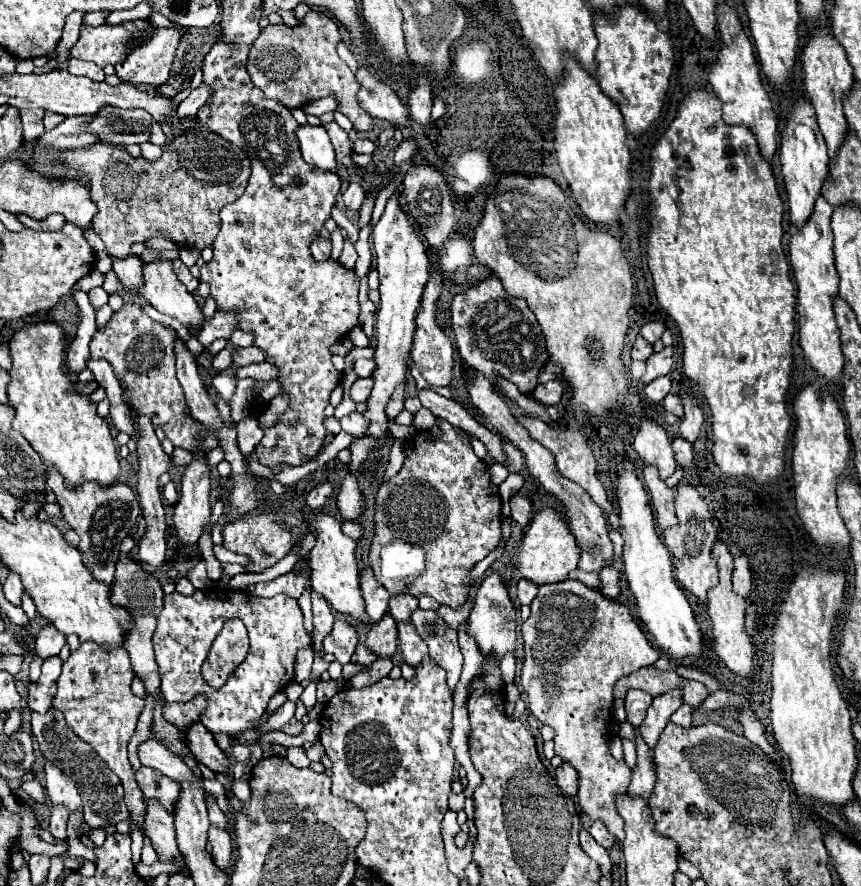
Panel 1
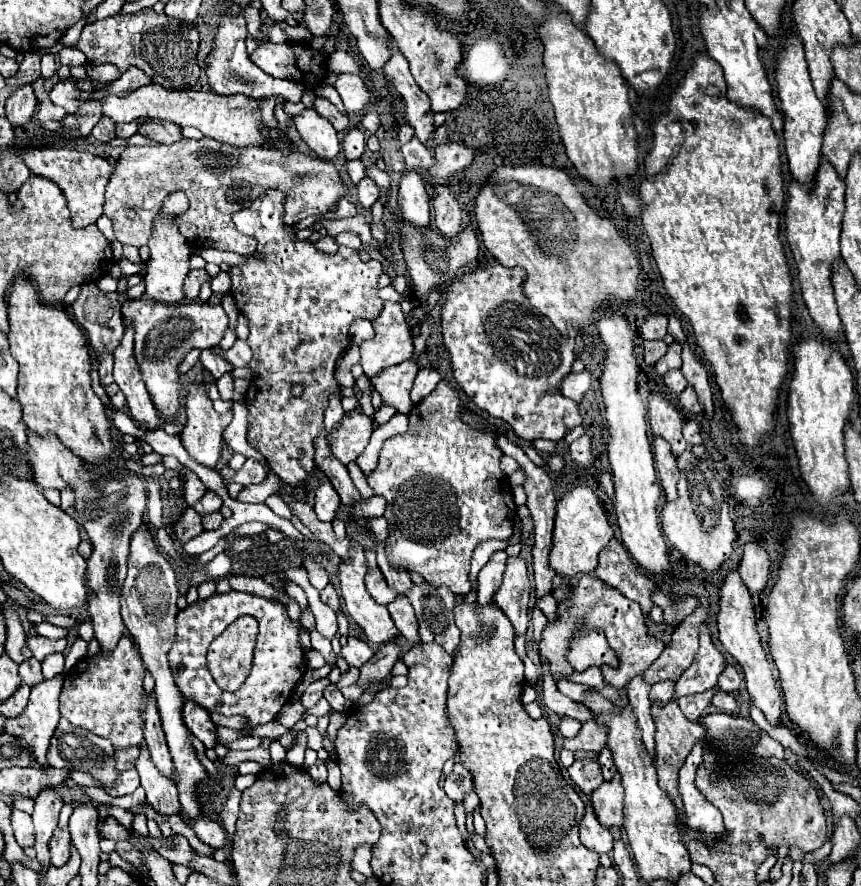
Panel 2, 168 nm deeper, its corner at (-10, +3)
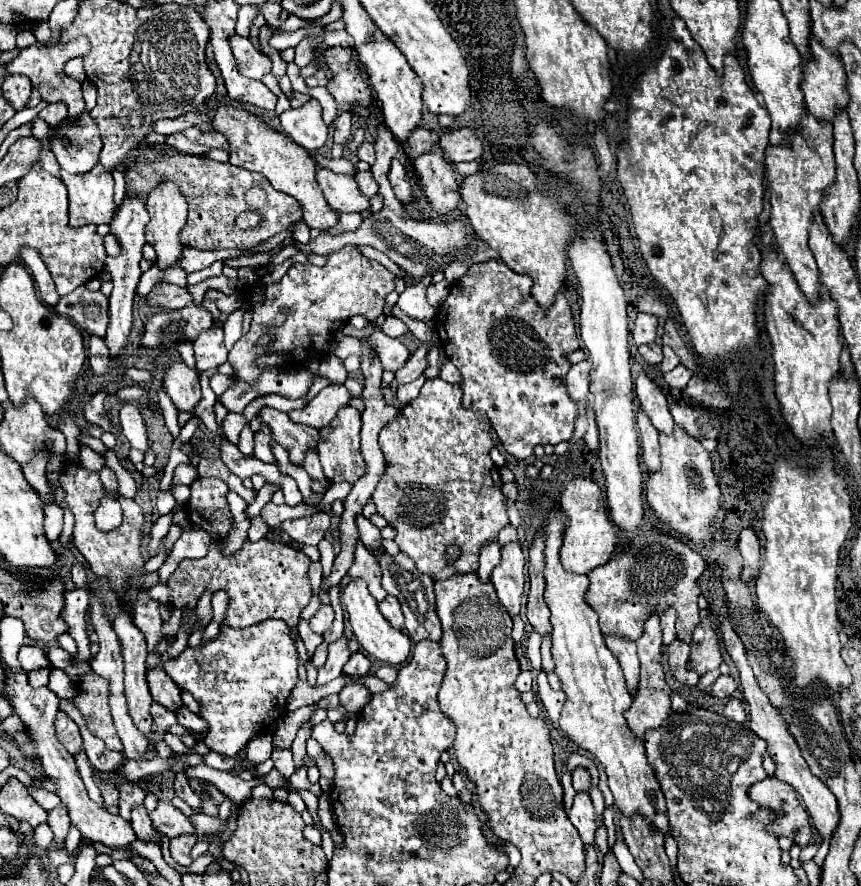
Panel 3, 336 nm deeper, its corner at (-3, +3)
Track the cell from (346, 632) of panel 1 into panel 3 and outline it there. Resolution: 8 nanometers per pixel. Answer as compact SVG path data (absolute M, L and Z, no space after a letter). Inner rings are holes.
M355 652L355 654L351 654L351 660L345 664L343 674L347 674L347 676L367 676L369 668L371 668L371 664L369 664L367 656L361 654L361 652Z

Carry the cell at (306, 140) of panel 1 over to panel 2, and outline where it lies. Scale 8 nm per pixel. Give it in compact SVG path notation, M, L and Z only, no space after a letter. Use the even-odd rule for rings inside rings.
M304 110L300 116L294 116L294 126L318 158L332 160L340 154L342 148L336 130L316 110Z

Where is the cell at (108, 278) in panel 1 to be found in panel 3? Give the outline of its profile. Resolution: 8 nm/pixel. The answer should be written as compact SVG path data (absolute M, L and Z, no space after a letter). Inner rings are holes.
M161 182L147 194L147 212L151 216L151 222L145 228L147 244L151 244L157 252L157 266L169 268L177 266L177 260L181 258L183 246L179 244L179 232L187 218L187 202L183 200L183 194L179 192L179 186L173 182Z

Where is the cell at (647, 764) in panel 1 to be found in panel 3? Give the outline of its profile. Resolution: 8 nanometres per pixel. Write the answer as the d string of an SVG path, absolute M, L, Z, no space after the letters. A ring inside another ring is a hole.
M613 634L613 636L603 636L607 648L617 656L625 680L627 680L627 688L631 694L635 694L637 682L639 682L639 660L637 660L637 644L625 636Z

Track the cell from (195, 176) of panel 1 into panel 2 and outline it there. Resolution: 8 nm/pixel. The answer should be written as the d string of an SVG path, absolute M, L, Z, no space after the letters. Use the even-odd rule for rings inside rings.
M204 136L200 140L182 138L172 146L154 144L124 148L120 158L114 160L114 170L106 186L104 214L112 220L118 242L140 248L150 240L154 220L162 212L162 200L168 194L182 190L188 196L190 208L182 216L176 216L174 222L180 234L194 248L218 248L252 256L256 248L254 238L236 230L232 214L250 206L252 200L268 188L288 194L288 224L296 224L312 214L328 212L328 208L348 192L346 184L342 184L338 176L338 170L328 160L318 160L316 156L302 152L286 156L274 148L262 146L238 148Z

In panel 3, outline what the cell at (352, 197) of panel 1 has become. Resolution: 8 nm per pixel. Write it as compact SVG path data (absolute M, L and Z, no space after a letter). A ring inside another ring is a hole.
M359 172L355 178L357 178L357 184L363 190L363 194L367 194L367 196L375 196L377 194L379 184L373 180L371 172Z

